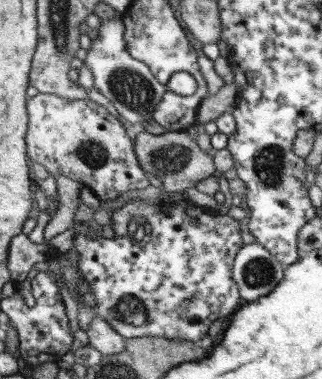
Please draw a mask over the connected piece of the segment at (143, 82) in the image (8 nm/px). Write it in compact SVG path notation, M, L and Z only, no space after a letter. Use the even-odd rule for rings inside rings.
M123 17L103 19L98 27L98 37L91 41L83 64L93 71L94 86L101 95L113 103L119 115L130 124L144 126L147 120L155 122L157 106L164 101L168 86L157 80L148 64L136 59L128 49L125 38L126 24Z

